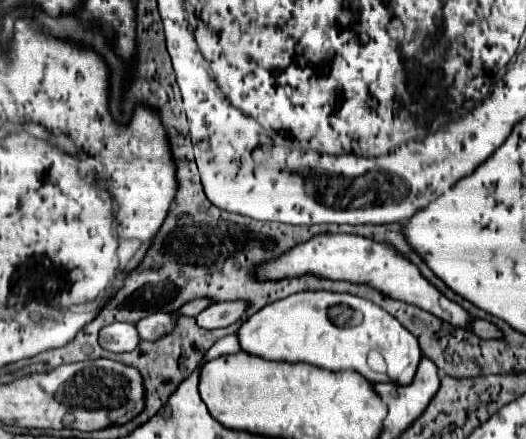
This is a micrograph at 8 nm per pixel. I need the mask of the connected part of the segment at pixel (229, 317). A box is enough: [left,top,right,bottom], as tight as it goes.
[197,301,249,329]

